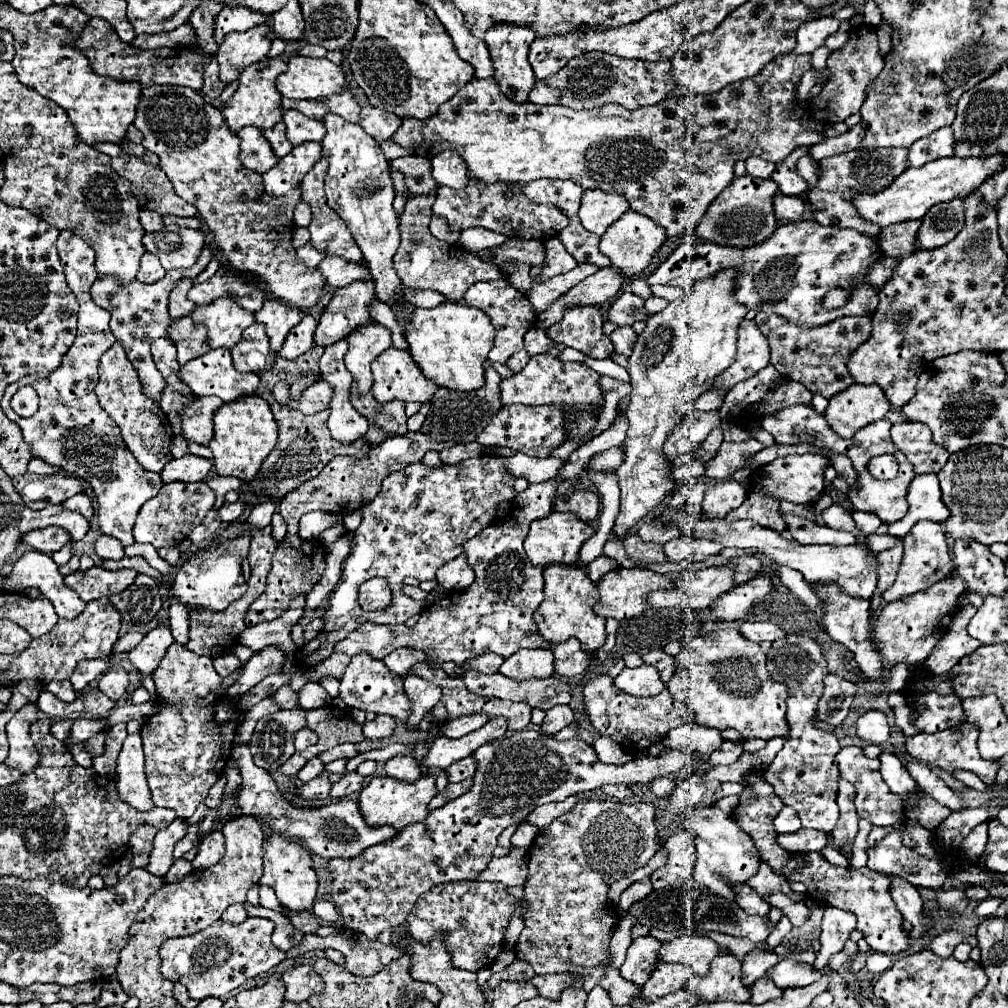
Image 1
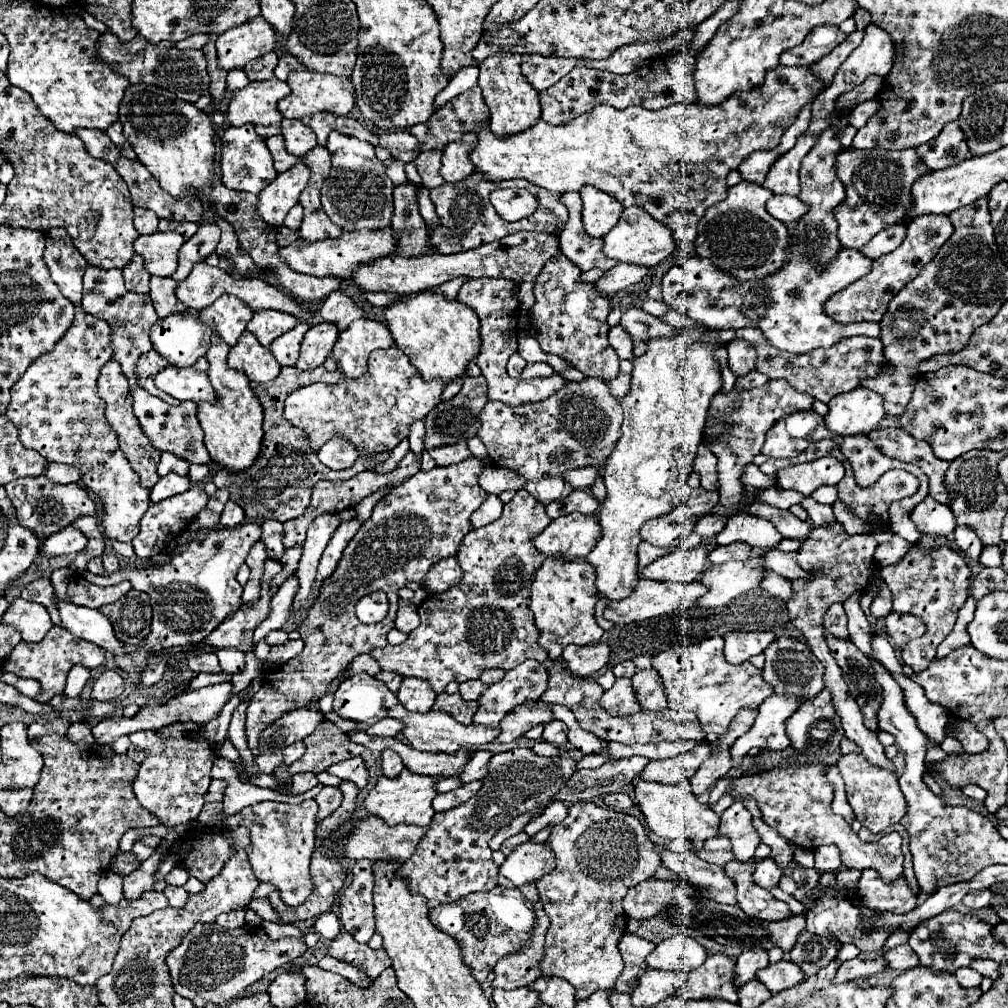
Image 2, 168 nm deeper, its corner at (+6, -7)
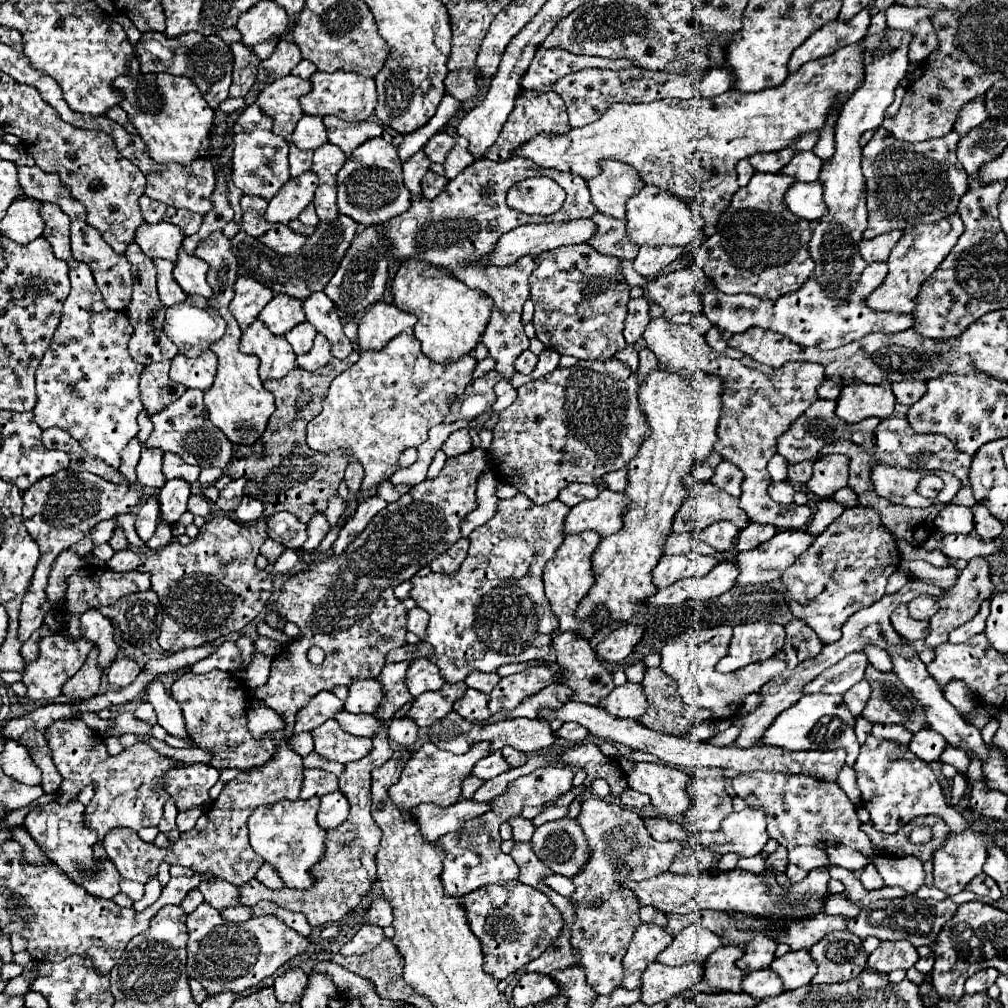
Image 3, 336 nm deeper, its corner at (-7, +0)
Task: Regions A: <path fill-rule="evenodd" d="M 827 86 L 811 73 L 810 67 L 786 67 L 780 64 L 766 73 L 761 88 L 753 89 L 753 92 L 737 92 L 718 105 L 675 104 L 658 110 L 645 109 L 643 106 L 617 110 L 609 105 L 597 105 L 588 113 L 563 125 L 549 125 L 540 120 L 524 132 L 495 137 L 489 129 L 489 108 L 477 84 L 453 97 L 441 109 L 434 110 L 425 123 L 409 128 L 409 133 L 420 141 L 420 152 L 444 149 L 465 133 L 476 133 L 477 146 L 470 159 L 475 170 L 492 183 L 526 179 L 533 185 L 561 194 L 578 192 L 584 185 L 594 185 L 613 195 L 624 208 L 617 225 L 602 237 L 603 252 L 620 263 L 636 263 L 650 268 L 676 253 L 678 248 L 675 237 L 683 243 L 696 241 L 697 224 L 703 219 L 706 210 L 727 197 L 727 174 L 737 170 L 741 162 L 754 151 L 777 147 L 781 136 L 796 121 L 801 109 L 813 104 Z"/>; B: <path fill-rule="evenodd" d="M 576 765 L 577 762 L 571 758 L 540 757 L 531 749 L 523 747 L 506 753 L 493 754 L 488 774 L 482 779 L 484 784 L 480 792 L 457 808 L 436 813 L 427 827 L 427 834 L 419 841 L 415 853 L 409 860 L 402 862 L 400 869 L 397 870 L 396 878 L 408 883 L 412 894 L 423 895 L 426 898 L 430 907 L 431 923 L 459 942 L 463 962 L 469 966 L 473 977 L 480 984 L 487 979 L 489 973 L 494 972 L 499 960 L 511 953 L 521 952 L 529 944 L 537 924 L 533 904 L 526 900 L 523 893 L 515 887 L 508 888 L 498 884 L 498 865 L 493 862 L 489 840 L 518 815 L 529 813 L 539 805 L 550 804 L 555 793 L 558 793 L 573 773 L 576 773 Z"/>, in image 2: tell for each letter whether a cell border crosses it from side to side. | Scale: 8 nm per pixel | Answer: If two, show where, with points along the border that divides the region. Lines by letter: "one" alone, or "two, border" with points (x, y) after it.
A: two, border (624, 207), (631, 204), (639, 204), (656, 220), (662, 222), (675, 236)
B: two, border (498, 884), (489, 890), (475, 891), (466, 894), (458, 900), (437, 904), (430, 908)

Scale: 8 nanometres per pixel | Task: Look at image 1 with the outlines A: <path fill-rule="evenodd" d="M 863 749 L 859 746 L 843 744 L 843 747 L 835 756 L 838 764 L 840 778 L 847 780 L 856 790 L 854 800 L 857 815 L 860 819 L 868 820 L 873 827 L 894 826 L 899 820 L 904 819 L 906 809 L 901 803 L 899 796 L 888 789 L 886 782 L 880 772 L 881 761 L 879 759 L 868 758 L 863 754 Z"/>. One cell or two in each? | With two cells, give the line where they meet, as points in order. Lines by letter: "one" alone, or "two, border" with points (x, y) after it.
A: one

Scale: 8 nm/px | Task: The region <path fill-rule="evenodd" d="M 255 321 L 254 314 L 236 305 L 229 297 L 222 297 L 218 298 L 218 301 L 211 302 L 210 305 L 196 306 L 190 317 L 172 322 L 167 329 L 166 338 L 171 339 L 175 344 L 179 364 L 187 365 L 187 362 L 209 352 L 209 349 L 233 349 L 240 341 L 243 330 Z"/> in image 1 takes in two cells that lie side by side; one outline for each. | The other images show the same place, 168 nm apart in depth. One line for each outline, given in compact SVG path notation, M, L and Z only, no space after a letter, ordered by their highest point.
M229 297L218 298L210 305L196 306L190 318L207 331L209 349L233 349L245 328L256 320L254 314L236 305Z
M190 317L172 322L167 329L166 338L174 342L176 357L181 365L187 365L187 362L209 352L206 329L193 323Z

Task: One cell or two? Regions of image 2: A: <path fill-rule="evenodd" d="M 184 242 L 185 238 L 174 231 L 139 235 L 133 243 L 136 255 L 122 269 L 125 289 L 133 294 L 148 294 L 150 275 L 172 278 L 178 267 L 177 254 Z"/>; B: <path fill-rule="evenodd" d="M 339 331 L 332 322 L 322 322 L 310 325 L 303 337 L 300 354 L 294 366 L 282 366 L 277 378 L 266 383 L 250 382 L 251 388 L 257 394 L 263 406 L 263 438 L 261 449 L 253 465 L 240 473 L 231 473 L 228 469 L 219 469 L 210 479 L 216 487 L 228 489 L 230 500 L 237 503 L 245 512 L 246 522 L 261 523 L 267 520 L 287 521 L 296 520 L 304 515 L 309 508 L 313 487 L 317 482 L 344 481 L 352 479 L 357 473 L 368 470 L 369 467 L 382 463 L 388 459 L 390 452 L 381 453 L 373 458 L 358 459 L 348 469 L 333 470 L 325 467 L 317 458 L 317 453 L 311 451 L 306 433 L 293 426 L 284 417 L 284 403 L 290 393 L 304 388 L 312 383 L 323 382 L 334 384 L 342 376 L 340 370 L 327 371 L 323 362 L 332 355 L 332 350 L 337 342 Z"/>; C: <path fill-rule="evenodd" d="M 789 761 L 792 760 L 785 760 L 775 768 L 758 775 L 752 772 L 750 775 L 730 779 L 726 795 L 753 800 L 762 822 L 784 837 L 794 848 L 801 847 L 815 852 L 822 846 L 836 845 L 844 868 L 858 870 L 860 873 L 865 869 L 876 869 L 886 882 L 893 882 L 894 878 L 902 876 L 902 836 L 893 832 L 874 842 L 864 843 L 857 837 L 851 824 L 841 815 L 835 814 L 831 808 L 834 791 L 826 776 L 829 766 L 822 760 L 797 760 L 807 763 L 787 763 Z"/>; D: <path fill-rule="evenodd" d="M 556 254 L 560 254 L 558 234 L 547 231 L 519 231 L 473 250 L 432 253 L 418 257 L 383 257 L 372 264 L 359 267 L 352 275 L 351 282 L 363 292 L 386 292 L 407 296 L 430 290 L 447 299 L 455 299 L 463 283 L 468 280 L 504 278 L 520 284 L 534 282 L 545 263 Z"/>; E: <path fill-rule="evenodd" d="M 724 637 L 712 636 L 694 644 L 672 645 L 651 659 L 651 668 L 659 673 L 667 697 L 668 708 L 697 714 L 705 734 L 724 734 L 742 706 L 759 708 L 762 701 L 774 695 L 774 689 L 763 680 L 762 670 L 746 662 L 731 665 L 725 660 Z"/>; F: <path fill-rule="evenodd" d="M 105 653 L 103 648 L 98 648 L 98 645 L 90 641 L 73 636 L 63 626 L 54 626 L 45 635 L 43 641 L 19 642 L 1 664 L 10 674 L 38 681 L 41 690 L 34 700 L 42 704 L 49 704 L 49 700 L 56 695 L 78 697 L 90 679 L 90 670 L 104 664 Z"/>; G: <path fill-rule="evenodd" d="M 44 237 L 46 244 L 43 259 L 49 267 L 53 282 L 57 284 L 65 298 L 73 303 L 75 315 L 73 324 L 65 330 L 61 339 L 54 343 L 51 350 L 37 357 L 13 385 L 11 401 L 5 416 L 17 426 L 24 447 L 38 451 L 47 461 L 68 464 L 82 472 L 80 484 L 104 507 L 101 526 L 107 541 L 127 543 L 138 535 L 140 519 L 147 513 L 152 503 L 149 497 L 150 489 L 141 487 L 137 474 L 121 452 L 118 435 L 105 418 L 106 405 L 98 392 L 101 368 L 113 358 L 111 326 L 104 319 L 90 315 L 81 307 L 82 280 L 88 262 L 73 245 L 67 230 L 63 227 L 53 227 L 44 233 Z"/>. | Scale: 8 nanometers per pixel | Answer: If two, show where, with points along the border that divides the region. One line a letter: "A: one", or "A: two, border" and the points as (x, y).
A: two, border (136, 255), (141, 258), (142, 265), (150, 274)
B: two, border (294, 365), (300, 370), (322, 365)
C: one
D: two, border (468, 279), (466, 277), (455, 277), (429, 289)
E: one
F: two, border (89, 670), (85, 666), (76, 664), (66, 675), (64, 694)
G: one

